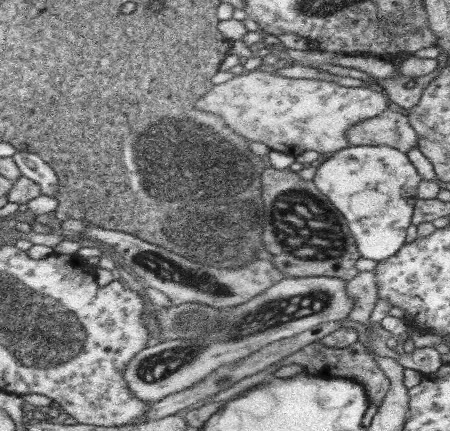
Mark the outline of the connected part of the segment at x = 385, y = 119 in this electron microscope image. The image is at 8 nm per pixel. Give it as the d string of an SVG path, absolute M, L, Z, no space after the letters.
M389 107L384 113L350 127L349 146L391 146L404 154L419 144L409 118Z

